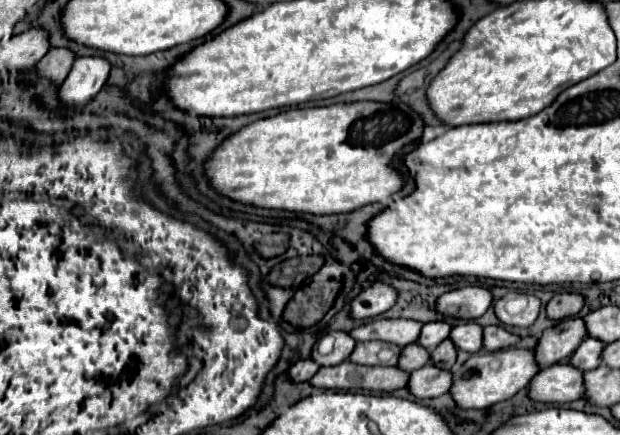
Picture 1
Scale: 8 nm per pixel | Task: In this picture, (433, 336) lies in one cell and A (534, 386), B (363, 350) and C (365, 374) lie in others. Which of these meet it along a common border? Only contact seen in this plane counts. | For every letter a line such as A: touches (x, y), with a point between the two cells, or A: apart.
A: apart
B: apart
C: apart

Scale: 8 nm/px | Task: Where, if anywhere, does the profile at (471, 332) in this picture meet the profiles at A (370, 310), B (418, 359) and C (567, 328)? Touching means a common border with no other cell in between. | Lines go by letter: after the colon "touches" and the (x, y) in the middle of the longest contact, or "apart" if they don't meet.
A: apart
B: apart
C: apart

